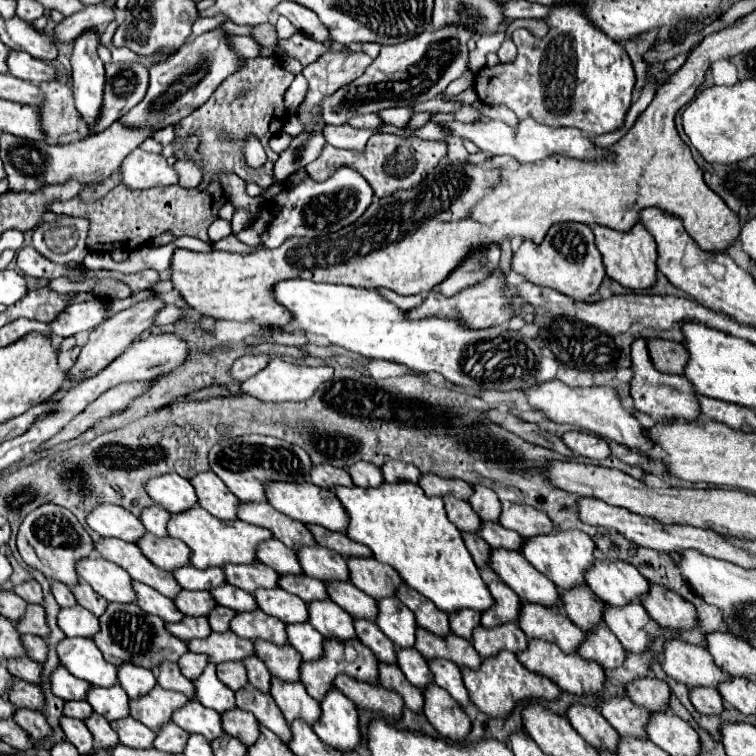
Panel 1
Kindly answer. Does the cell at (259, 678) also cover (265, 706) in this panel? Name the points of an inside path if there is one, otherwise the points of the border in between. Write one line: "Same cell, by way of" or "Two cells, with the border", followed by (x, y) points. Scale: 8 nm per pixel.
Two cells, with the border (249, 683), (252, 684), (254, 688), (260, 690), (260, 692), (271, 694)

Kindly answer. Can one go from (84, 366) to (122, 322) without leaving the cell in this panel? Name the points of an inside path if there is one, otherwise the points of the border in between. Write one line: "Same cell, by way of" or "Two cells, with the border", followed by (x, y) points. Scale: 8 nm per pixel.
Same cell, by way of (102, 342)

